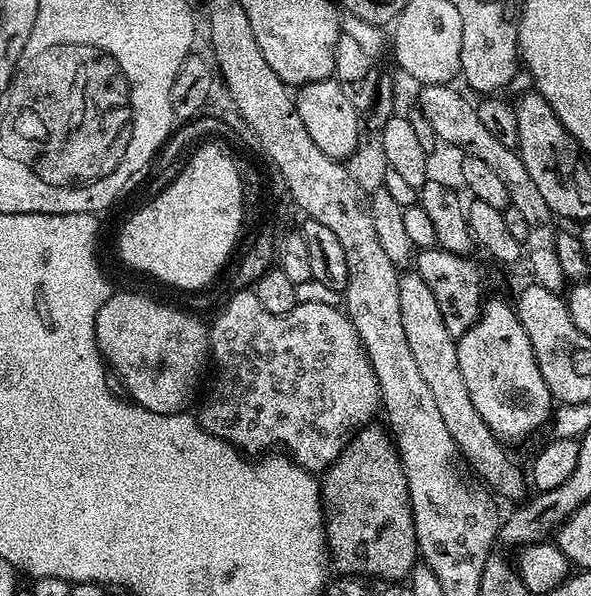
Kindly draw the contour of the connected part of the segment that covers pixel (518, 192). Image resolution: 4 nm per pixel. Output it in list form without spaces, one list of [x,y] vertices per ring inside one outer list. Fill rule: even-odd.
[[[450,84],[422,86],[419,89],[416,106],[422,110],[428,123],[432,124],[439,143],[454,145],[466,156],[484,160],[484,164],[489,164],[496,172],[496,176],[500,176],[501,182],[508,187],[510,205],[515,206],[524,215],[524,221],[528,224],[528,240],[525,245],[528,247],[528,258],[530,254],[533,281],[548,290],[561,291],[561,286],[565,287],[568,279],[566,273],[560,268],[560,260],[556,260],[554,243],[556,216],[548,208],[544,196],[540,196],[540,188],[536,188],[528,168],[524,168],[524,160],[518,155],[517,149],[508,144],[500,144],[500,140],[496,140],[496,136],[492,136],[492,132],[488,132],[488,128],[480,120],[477,105],[473,101],[470,103],[460,91],[453,90],[454,88]]]

